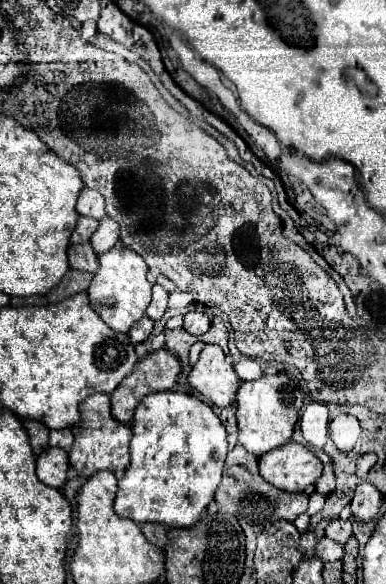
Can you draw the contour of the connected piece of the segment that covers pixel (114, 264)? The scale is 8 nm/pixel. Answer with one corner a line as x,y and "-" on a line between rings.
113,247
113,251
99,255
99,271
93,277
87,295
91,307
113,331
129,333
131,325
145,315
145,309
151,303
151,283
147,281
143,257
129,247

